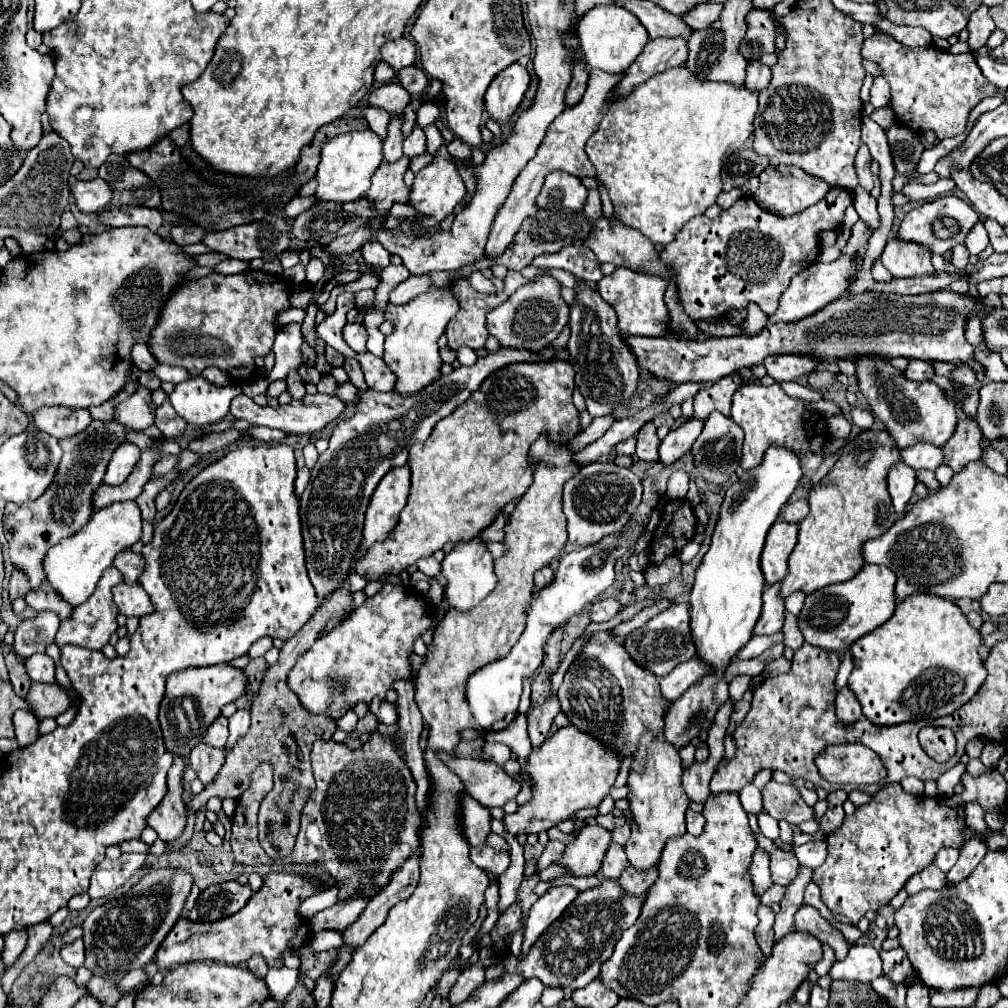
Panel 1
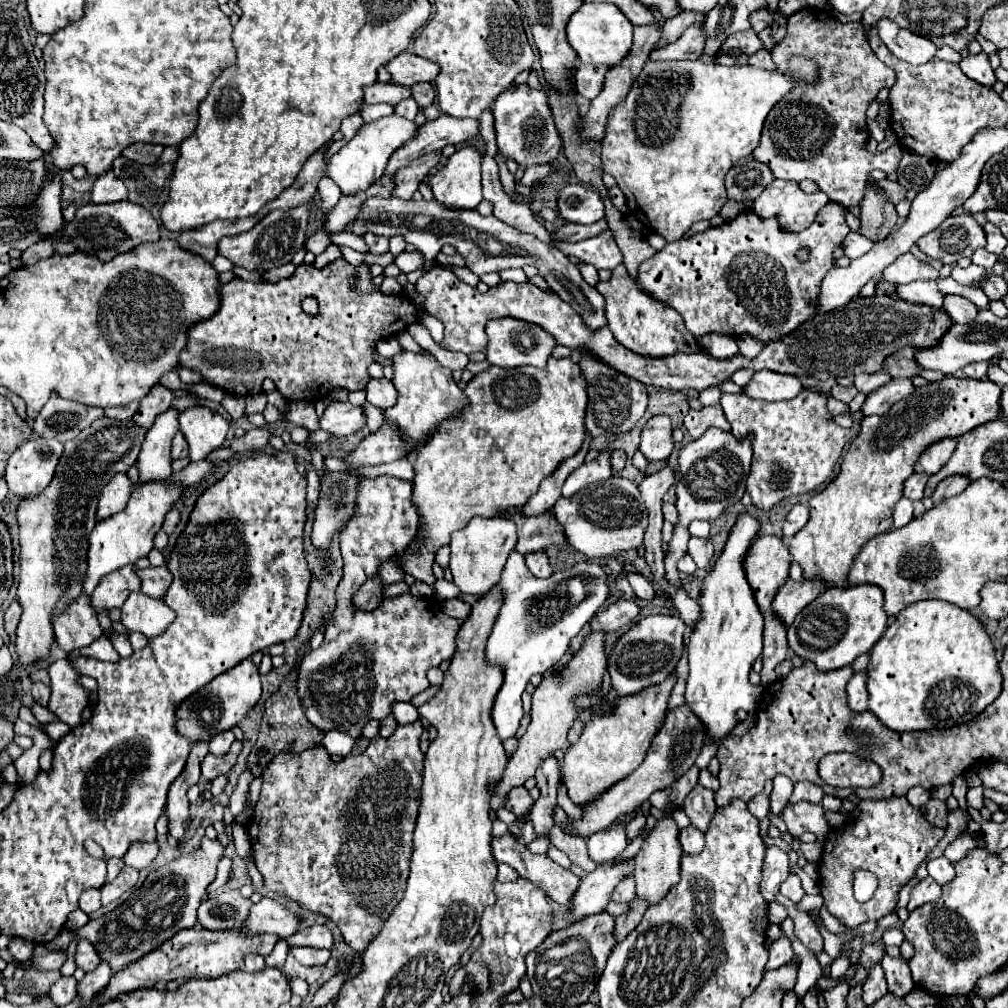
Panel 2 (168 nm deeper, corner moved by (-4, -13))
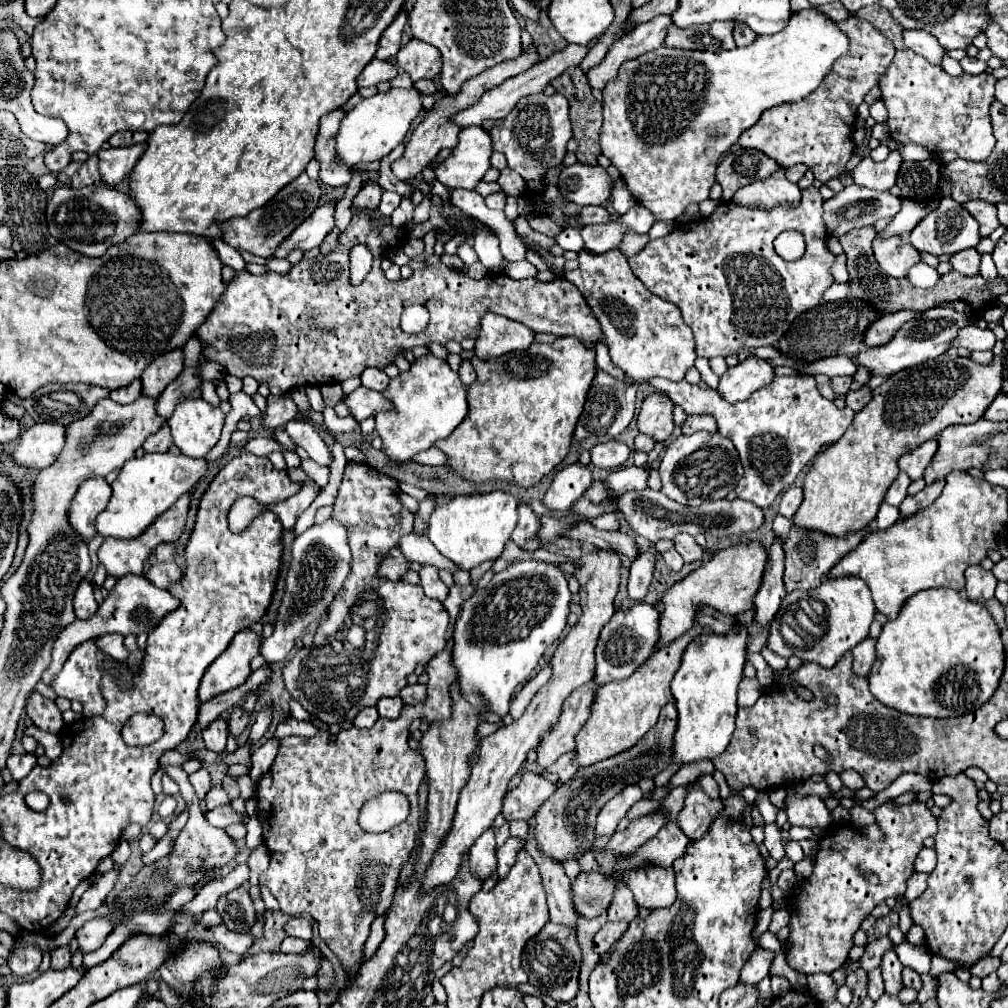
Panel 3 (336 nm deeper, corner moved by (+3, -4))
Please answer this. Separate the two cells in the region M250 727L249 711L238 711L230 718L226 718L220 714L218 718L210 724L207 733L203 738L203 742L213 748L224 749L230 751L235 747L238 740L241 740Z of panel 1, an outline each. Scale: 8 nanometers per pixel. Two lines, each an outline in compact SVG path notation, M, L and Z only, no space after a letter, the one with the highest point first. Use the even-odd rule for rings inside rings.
M238 711L235 715L228 718L228 738L224 751L230 751L235 747L238 740L241 740L250 727L249 711Z
M220 714L220 716L210 724L202 741L209 746L213 746L213 748L225 749L228 734L228 718Z

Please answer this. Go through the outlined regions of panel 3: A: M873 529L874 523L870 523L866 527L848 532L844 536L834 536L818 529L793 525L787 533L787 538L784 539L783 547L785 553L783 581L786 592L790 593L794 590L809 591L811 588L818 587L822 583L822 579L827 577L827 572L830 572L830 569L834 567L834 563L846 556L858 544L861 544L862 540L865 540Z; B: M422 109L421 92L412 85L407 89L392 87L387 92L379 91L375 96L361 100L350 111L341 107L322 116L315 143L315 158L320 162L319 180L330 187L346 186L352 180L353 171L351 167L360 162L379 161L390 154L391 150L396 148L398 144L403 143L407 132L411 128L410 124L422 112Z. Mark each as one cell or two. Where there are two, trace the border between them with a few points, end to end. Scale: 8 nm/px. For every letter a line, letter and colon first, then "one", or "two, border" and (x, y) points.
A: one
B: two, border (347, 111), (341, 119), (335, 135), (335, 149), (339, 157), (350, 167)

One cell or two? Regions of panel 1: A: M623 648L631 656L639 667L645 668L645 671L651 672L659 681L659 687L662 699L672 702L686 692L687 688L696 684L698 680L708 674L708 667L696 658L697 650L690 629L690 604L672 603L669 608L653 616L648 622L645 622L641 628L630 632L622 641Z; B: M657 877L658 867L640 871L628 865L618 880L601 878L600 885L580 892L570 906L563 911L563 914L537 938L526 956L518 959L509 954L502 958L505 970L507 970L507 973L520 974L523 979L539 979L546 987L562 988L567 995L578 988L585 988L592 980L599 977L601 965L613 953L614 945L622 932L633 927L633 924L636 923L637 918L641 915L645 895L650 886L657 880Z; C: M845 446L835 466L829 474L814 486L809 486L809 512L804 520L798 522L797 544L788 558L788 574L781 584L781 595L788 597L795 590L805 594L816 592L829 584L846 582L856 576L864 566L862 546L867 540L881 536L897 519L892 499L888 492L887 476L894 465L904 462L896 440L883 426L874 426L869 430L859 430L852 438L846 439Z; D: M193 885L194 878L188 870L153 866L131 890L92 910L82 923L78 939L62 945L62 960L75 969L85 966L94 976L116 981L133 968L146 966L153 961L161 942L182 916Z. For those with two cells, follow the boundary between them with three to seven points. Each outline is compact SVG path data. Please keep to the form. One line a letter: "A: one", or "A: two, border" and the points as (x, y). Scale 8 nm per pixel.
A: two, border (695, 657), (679, 663), (667, 674), (660, 675), (657, 678)
B: two, border (618, 880), (618, 884), (626, 893), (635, 896), (644, 895)
C: one
D: two, border (80, 935), (85, 951), (84, 965)

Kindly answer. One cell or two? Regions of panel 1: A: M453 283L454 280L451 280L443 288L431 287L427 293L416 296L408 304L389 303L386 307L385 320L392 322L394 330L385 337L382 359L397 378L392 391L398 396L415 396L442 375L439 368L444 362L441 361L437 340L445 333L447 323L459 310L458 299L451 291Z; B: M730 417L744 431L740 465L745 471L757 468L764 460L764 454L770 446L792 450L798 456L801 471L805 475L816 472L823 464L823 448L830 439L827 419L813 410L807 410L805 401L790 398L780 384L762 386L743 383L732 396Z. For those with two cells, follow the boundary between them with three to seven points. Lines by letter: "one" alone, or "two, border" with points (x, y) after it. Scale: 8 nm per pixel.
A: one
B: one

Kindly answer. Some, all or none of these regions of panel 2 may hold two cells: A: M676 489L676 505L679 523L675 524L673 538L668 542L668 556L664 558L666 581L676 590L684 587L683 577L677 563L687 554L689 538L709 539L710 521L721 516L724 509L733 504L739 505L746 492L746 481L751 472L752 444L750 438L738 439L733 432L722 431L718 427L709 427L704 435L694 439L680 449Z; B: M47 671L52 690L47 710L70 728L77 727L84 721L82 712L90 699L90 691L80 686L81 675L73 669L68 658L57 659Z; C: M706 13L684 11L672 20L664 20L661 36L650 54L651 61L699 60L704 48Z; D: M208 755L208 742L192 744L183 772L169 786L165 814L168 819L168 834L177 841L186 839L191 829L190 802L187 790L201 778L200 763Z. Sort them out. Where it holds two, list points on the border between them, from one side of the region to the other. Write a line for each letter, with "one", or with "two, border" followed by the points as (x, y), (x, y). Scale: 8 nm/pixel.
A: two, border (709, 522), (703, 518), (695, 518), (687, 527), (687, 532), (690, 536)
B: one
C: two, border (703, 28), (699, 25), (692, 25), (673, 42), (656, 48)
D: one

